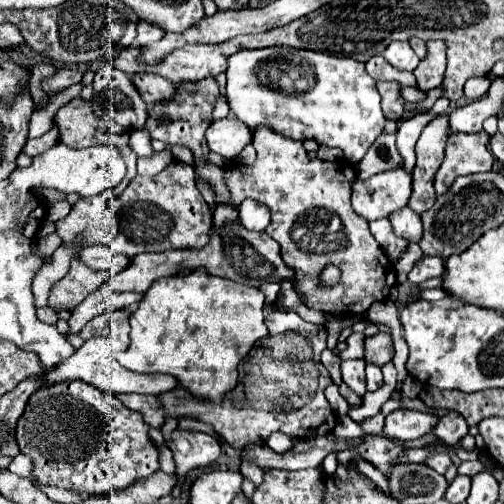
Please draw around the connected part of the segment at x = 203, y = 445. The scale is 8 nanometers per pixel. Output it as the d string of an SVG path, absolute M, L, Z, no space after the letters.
M175 429L167 445L173 451L177 473L181 477L189 469L211 465L221 453L221 445L211 435L201 433L201 431Z

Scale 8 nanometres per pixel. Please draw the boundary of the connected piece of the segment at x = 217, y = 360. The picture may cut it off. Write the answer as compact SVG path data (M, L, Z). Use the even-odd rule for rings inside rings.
M203 267L183 277L163 277L149 287L145 297L139 301L137 311L131 313L131 345L125 353L119 353L119 363L137 373L169 373L177 377L181 387L191 391L195 397L221 401L223 393L237 385L239 361L251 351L257 339L269 335L263 307L265 295L261 289L209 275Z

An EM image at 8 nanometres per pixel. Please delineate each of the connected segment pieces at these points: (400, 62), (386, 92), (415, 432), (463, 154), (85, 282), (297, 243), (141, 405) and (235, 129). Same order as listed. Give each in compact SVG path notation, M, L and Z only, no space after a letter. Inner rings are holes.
M393 41L385 51L383 57L397 69L403 71L413 71L419 65L419 57L411 49L409 41Z
M377 83L377 89L383 97L383 113L385 113L385 119L389 121L399 121L403 115L405 115L405 109L403 109L403 97L401 97L401 85L397 83Z
M399 409L387 415L383 431L395 439L419 439L429 433L437 425L439 417L427 411L413 411L413 409Z
M453 133L445 147L445 159L435 175L435 191L443 195L451 183L461 175L473 175L493 169L493 155L489 151L489 135L481 133Z
M75 253L75 257L71 259L69 273L51 287L47 307L51 307L53 311L57 309L73 311L91 291L95 291L109 277L111 277L109 273L87 269L87 265L79 261L79 253Z
M259 125L259 129L253 131L253 147L257 149L257 159L251 165L235 159L229 161L227 167L223 167L223 181L227 181L227 189L231 195L229 201L239 207L239 201L253 197L257 201L263 201L271 209L271 225L265 231L281 245L283 261L291 269L295 269L295 289L305 295L307 305L323 313L363 315L375 301L387 299L395 283L395 267L383 253L375 237L369 233L367 221L363 221L363 217L359 217L351 209L351 183L357 179L357 171L353 169L353 165L345 159L341 159L341 163L309 159L301 141L279 137L279 133L267 129L267 125ZM327 265L339 267L341 279L337 285L321 285L319 275Z
M123 395L123 401L129 409L135 409L137 413L141 413L143 419L147 419L149 427L157 427L157 429L163 427L165 409L155 395L131 395L131 397Z
M233 115L211 123L207 129L209 149L225 159L235 159L247 143L251 143L251 129Z

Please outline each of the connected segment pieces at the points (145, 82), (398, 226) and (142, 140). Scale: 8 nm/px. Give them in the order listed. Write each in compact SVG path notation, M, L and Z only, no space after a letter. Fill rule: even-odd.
M135 73L131 75L131 83L135 85L135 89L139 89L139 95L143 95L147 105L167 101L175 93L175 85L171 85L171 81L161 79L153 73Z
M403 207L399 209L397 213L393 213L389 217L391 225L393 225L393 231L411 241L411 243L419 243L421 241L421 235L423 235L423 225L421 225L421 217L417 213L411 213L409 207Z
M135 129L129 137L129 147L137 153L137 157L147 157L147 155L153 155L155 151L151 149L151 137L141 131L141 129Z

